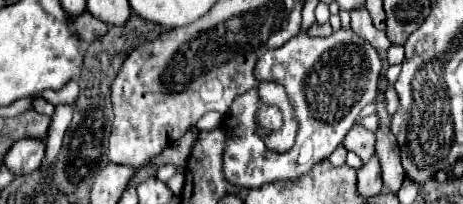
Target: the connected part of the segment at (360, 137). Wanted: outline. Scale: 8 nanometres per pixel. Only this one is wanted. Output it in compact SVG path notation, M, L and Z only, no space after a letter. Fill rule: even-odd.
M356 123L348 131L348 135L344 139L344 147L348 151L354 151L366 163L372 157L372 153L374 153L374 133L372 131L366 131L360 123Z

